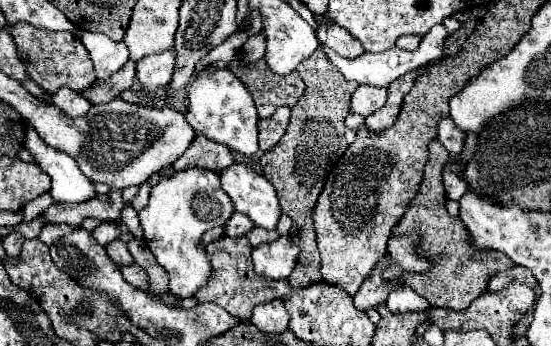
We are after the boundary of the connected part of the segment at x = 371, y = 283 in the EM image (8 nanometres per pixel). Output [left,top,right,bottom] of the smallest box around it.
[353,254,391,310]

